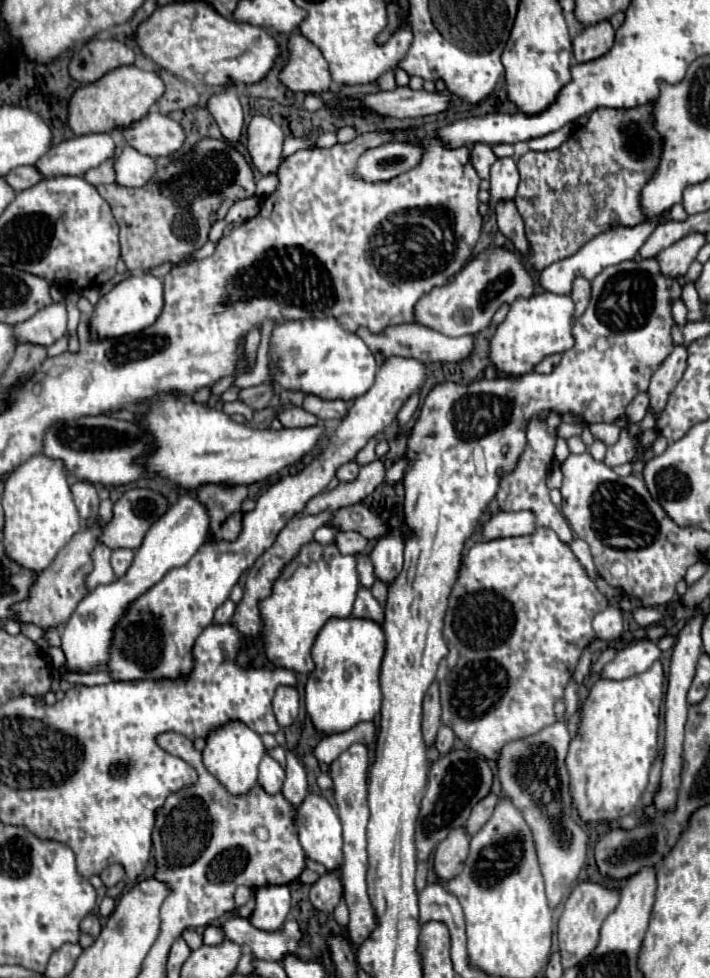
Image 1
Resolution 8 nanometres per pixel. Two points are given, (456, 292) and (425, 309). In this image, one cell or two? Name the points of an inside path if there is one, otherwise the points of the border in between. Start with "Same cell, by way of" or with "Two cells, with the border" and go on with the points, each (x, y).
Same cell, by way of (444, 297)

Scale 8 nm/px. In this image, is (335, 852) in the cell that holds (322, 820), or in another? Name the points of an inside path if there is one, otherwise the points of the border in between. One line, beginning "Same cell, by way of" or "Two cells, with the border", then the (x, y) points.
Same cell, by way of (336, 844)

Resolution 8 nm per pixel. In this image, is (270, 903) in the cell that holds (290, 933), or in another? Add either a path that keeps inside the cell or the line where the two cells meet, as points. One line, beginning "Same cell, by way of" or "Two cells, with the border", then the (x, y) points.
Two cells, with the border (250, 919), (250, 922), (256, 928), (273, 930), (280, 928), (283, 921), (289, 919), (291, 915)

